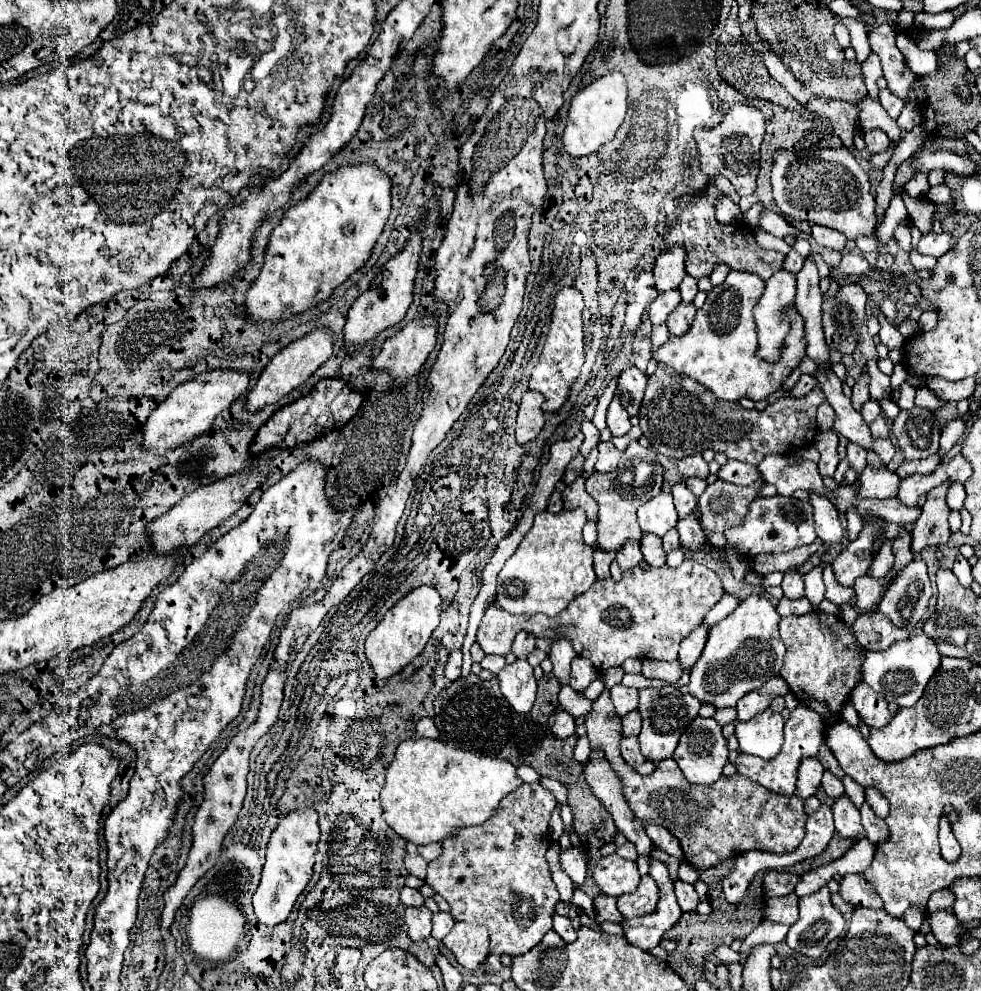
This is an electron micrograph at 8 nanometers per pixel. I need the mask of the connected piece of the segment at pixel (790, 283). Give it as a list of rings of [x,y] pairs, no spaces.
[[[787,270],[775,272],[765,282],[765,292],[753,308],[753,318],[757,324],[757,356],[767,362],[779,360],[779,350],[791,324],[785,320],[783,312],[795,302],[795,274]]]

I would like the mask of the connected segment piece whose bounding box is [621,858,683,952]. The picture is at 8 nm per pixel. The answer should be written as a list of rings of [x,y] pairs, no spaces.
[[[661,860],[651,862],[649,866],[649,876],[659,884],[659,902],[657,902],[657,910],[651,916],[639,916],[639,918],[631,918],[631,920],[623,920],[623,930],[625,930],[625,938],[631,946],[637,946],[645,952],[653,950],[661,936],[679,920],[679,916],[683,914],[677,900],[675,900],[675,892],[673,892],[673,882],[669,878],[669,870],[667,864],[663,864]]]

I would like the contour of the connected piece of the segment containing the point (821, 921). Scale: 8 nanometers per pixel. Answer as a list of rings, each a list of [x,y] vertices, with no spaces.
[[[827,886],[811,896],[799,898],[799,912],[799,920],[789,928],[785,940],[789,948],[803,956],[819,958],[827,944],[843,932],[845,918],[831,904],[831,892]]]

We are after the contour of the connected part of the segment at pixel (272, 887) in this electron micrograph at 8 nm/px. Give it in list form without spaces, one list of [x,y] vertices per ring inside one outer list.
[[[313,808],[291,810],[273,830],[267,844],[267,860],[261,872],[261,882],[253,894],[253,908],[259,922],[275,926],[287,920],[287,916],[295,906],[297,896],[305,890],[307,882],[311,880],[317,842],[319,842],[319,824],[317,824],[317,812]]]

